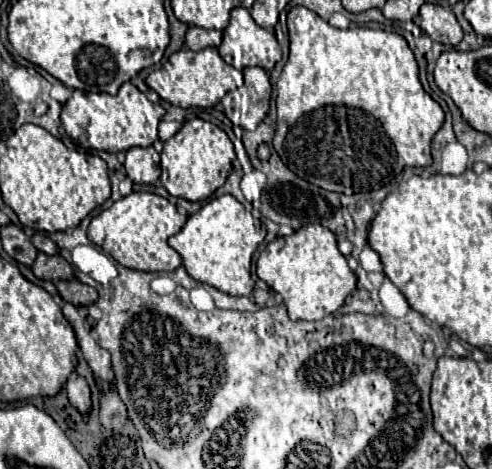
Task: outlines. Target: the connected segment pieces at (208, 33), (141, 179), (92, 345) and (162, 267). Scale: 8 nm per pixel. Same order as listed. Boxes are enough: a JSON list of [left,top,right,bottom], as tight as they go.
[[185,26,222,50],[125,146,161,184],[63,304,113,380],[87,192,187,272]]

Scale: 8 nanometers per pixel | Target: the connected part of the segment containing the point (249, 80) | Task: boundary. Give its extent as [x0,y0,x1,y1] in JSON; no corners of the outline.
[221,66,271,130]

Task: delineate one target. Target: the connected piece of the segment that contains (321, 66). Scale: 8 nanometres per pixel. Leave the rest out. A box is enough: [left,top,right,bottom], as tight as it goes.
[273,6,445,194]

